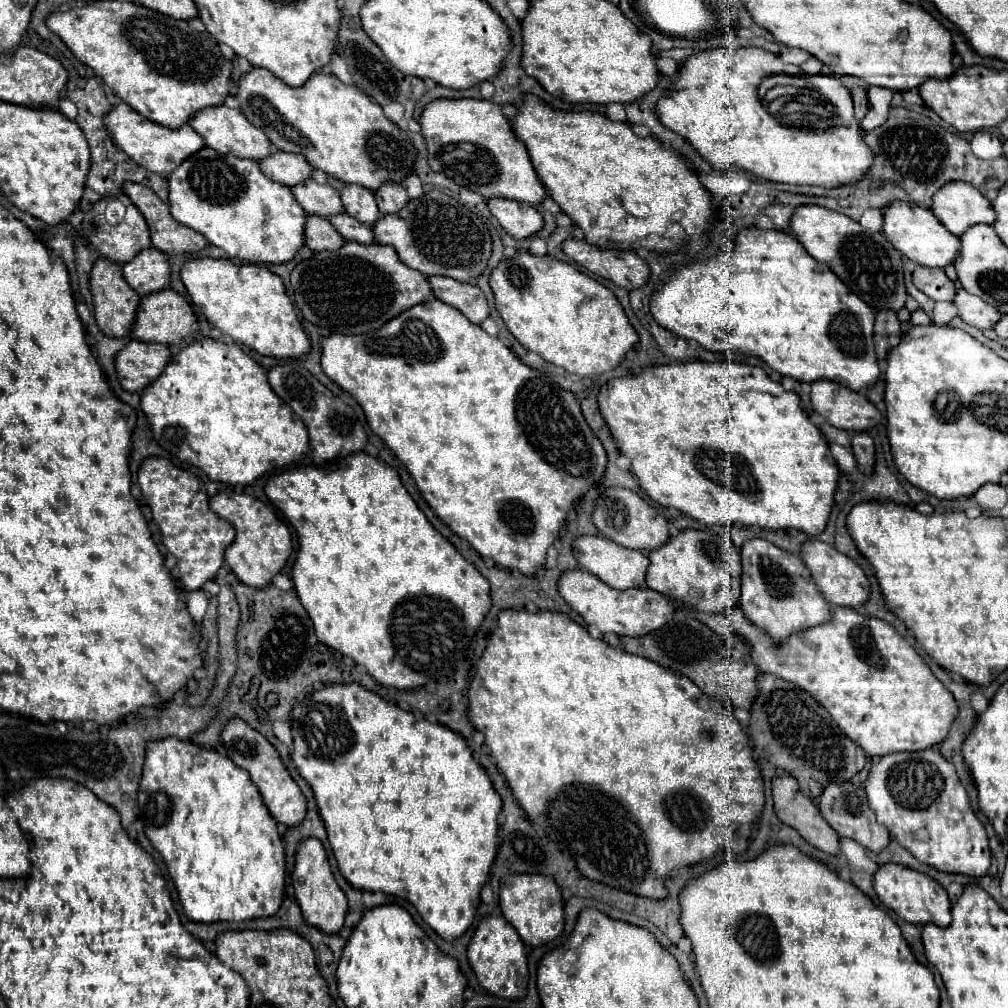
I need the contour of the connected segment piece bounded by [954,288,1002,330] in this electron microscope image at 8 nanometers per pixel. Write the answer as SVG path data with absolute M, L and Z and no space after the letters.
M958 290L956 292L956 300L954 300L956 308L958 308L958 316L968 322L970 326L974 328L980 328L980 330L988 330L988 328L994 328L994 324L1002 318L1002 314L988 302L980 300L978 296L972 296L968 294L966 290Z

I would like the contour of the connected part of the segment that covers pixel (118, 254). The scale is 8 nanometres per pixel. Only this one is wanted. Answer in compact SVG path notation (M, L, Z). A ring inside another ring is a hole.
M122 194L120 200L126 206L126 216L120 224L110 226L104 214L90 210L84 214L84 230L88 234L88 242L104 258L124 264L150 246L150 232L142 212L130 202L130 198Z

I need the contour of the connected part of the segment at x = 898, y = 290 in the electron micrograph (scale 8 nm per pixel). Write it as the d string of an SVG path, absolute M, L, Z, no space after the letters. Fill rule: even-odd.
M800 206L792 216L792 230L810 256L828 264L870 308L898 312L906 306L902 254L882 234L870 232L852 218L822 206Z

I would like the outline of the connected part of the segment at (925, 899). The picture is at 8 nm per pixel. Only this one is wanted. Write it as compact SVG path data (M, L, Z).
M884 864L878 868L874 876L874 890L884 906L894 910L902 920L910 924L918 924L918 926L936 924L940 928L946 928L952 924L952 914L950 914L952 904L946 890L926 874L904 868L900 864Z

